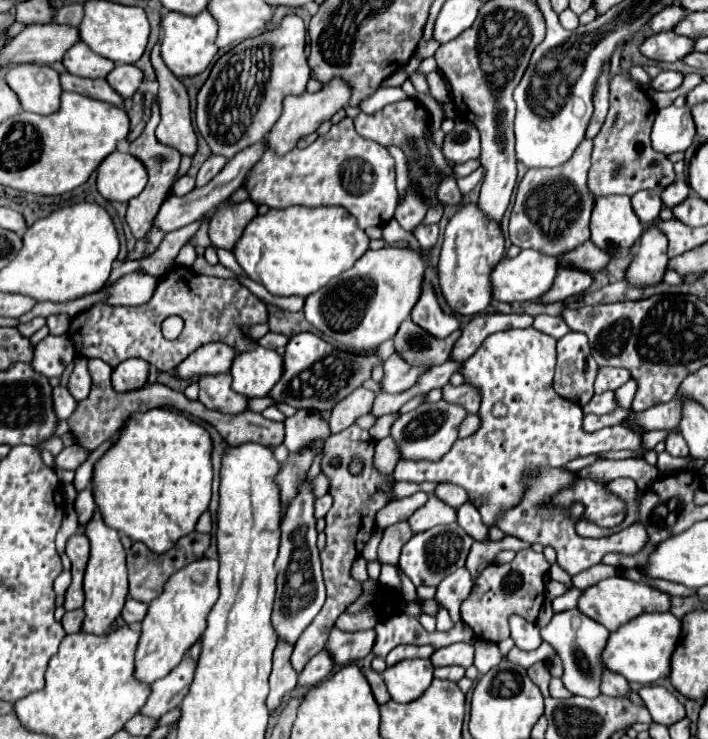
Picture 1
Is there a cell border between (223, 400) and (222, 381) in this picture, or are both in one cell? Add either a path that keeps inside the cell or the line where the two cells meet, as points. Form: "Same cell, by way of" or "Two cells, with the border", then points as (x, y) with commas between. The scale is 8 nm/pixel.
Same cell, by way of (224, 391)

